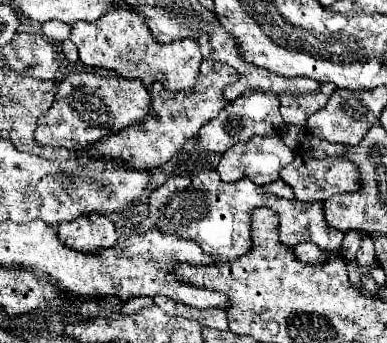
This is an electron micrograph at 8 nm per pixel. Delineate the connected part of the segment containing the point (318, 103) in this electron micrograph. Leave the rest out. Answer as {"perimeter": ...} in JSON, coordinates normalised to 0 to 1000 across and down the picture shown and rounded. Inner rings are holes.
{"perimeter":[[[829,245],[829,262],[819,274],[798,280],[726,280],[726,338],[742,362],[788,367],[793,338],[840,315],[855,268],[866,262],[860,245]]]}

